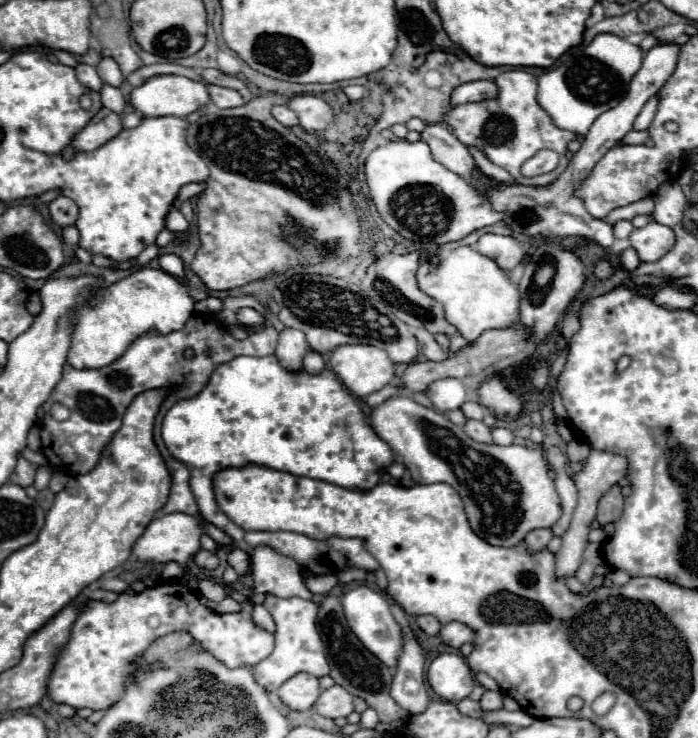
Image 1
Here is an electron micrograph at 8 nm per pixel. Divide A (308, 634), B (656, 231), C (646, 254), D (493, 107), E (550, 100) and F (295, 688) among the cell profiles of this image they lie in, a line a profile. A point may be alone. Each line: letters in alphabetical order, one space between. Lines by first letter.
A
B C
D
E
F

